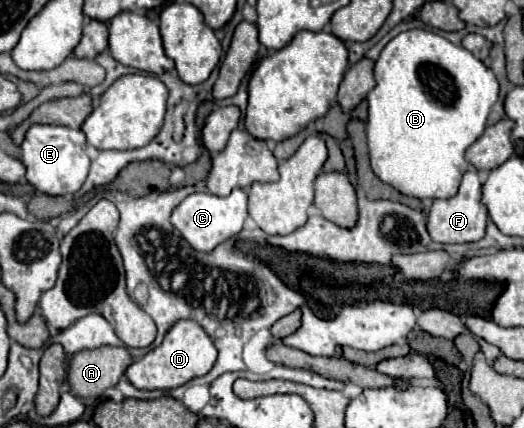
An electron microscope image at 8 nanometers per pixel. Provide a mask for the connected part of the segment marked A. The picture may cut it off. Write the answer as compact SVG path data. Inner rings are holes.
M101 346L77 352L69 366L71 392L79 398L99 398L107 388L115 386L131 364L127 348Z

